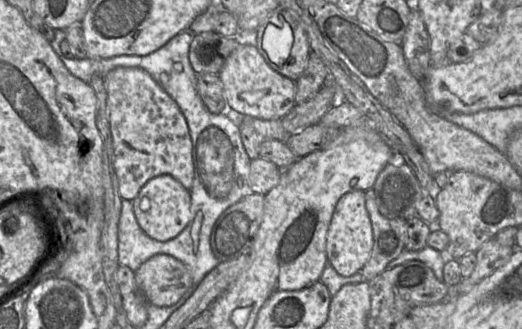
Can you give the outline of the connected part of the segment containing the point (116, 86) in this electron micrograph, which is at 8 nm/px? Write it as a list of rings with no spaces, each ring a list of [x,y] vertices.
[[[117,67],[104,76],[113,142],[113,168],[122,199],[132,201],[152,178],[169,174],[191,190],[194,179],[192,141],[177,103],[141,68]]]

